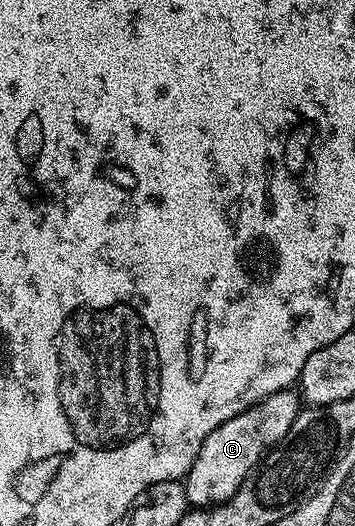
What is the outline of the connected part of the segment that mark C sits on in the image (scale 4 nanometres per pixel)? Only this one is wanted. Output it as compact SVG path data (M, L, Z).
M286 389L271 393L263 401L251 405L251 409L231 417L231 421L223 421L223 425L203 441L203 449L199 449L195 465L191 465L185 474L183 482L190 508L217 507L235 497L239 485L243 485L261 458L280 443L302 409L298 392Z

